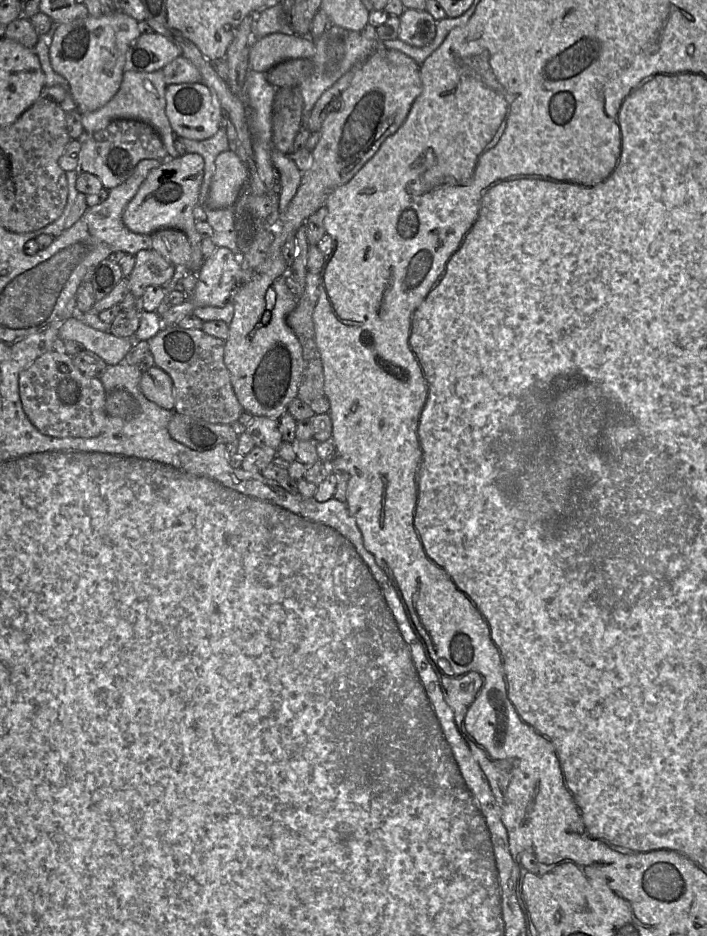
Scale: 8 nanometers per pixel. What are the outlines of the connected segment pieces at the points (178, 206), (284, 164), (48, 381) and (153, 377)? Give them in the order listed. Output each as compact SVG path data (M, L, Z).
M185 153L178 158L164 161L160 167L149 172L134 198L125 208L122 220L132 232L152 235L162 229L177 229L186 234L191 250L190 272L197 274L205 259L202 254L202 238L197 232L193 209L199 203L204 177L204 159L196 153Z
M276 148L271 151L271 161L281 178L282 191L279 194L279 209L282 215L300 186L302 172L292 160L291 155L285 155Z
M61 348L42 354L20 373L19 394L26 416L45 435L92 438L106 426L107 392L101 380L84 375L75 366L73 357Z
M158 366L144 371L140 380L140 389L147 399L161 408L174 410L174 385L171 377Z

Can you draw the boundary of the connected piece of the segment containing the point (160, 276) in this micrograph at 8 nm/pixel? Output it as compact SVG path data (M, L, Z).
M141 250L136 255L136 263L129 275L129 290L140 299L149 286L164 286L173 277L176 266L158 252Z

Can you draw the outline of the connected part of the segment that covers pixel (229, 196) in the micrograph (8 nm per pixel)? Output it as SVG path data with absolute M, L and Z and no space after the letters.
M231 150L220 153L208 194L209 207L216 210L233 207L247 181L248 170L239 157Z

